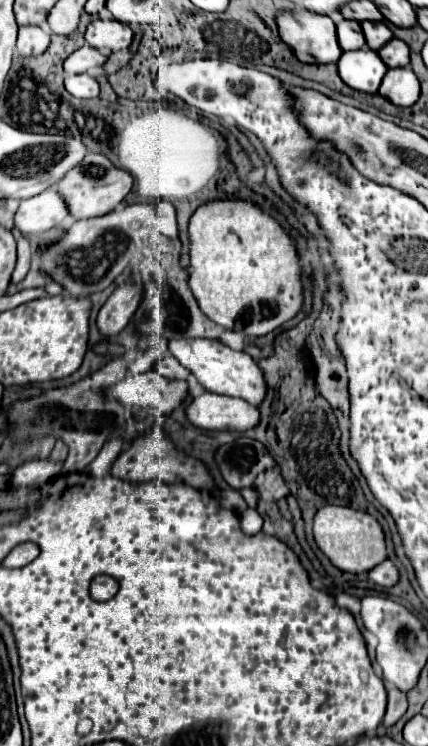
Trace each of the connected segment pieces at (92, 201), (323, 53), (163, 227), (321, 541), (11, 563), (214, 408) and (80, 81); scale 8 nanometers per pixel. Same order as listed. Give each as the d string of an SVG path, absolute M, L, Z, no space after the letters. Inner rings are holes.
M90 152L84 156L84 160L78 166L70 168L52 188L62 196L72 218L80 220L80 218L102 216L104 212L110 212L112 208L116 208L132 188L132 178L124 172L116 174L116 170L120 168L116 168L106 156Z
M294 10L292 14L278 14L276 20L282 40L294 50L300 62L304 62L304 52L310 54L316 64L338 62L342 56L342 48L336 38L336 26L328 16Z
M158 200L156 206L158 206L158 216L160 216L160 232L170 236L170 238L176 238L178 236L178 228L176 228L174 206L168 200Z
M322 506L312 520L312 534L316 546L328 556L328 560L342 572L364 574L386 558L386 544L380 524L366 512L358 512L346 506Z
M22 542L18 546L12 548L12 552L2 560L2 566L6 568L20 568L26 566L28 562L32 562L40 552L40 546L34 542Z
M204 392L192 398L186 408L186 418L206 430L248 430L254 428L260 416L256 414L256 406L246 400Z
M88 74L68 76L64 80L64 86L76 98L96 98L98 92L100 92L100 84L94 78L90 78Z

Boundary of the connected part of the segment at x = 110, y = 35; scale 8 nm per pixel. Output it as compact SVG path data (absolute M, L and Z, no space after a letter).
M92 20L86 28L86 40L98 50L124 50L132 44L134 32L130 26L120 24L118 20Z

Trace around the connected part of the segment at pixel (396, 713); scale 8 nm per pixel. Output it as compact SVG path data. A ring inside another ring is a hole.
M394 686L388 688L388 708L386 708L386 716L384 716L384 726L390 728L394 726L406 712L408 702L406 702L406 694Z

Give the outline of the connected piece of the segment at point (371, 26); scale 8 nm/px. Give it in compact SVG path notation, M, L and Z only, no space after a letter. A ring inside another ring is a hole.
M364 20L362 30L364 30L364 36L366 36L366 44L372 50L382 48L392 38L392 32L384 22L368 22L368 20Z

